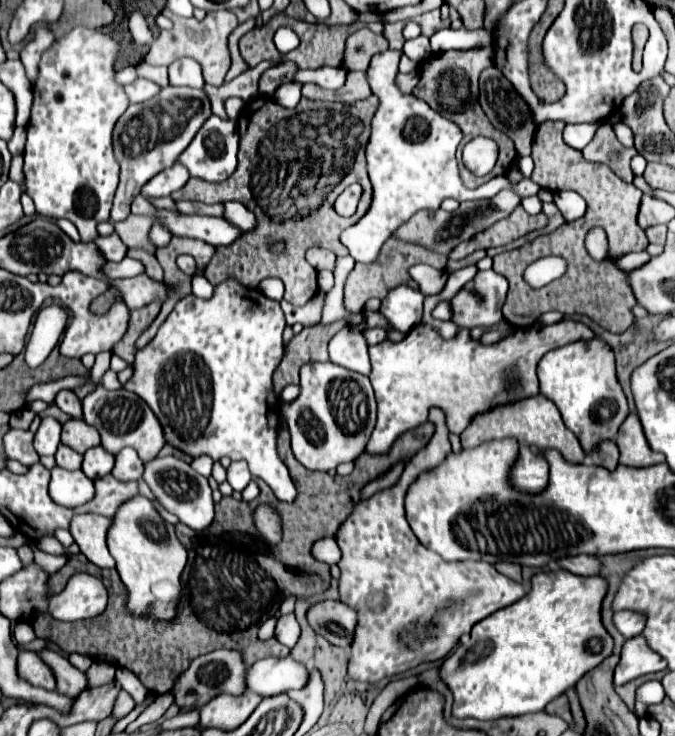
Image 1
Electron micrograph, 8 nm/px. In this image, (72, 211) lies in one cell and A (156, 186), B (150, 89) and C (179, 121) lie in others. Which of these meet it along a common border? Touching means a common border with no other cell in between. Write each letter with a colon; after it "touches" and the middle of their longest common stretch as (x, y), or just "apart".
A: apart
B: touches (125, 94)
C: touches (116, 160)

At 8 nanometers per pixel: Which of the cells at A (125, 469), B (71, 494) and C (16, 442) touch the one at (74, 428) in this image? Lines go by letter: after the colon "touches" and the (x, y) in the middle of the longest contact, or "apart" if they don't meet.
A: apart
B: apart
C: apart

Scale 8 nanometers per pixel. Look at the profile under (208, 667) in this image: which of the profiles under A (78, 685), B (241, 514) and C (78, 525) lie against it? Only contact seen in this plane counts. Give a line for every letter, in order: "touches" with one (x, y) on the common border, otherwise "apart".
A: apart
B: touches (206, 653)
C: apart

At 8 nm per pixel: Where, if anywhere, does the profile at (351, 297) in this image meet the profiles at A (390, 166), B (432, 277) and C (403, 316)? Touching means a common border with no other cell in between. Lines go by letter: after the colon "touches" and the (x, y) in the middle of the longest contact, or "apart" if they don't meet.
A: touches (376, 257)
B: touches (421, 263)
C: touches (398, 285)

